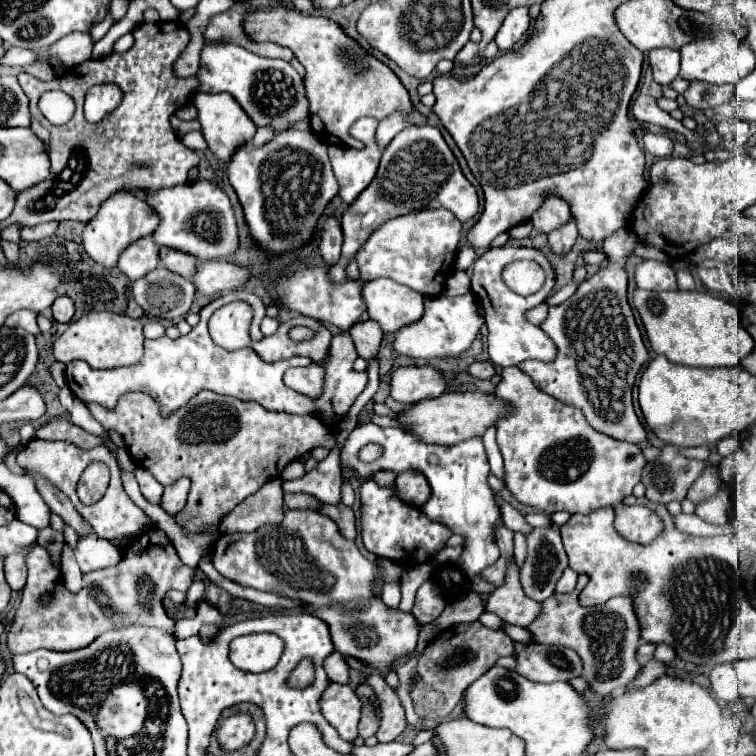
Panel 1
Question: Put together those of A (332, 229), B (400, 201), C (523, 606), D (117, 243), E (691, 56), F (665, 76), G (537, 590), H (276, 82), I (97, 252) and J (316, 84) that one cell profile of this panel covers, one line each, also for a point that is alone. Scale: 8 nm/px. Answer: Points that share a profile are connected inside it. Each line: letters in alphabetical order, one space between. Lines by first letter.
A
B
C
D I
E
F
G
H
J

